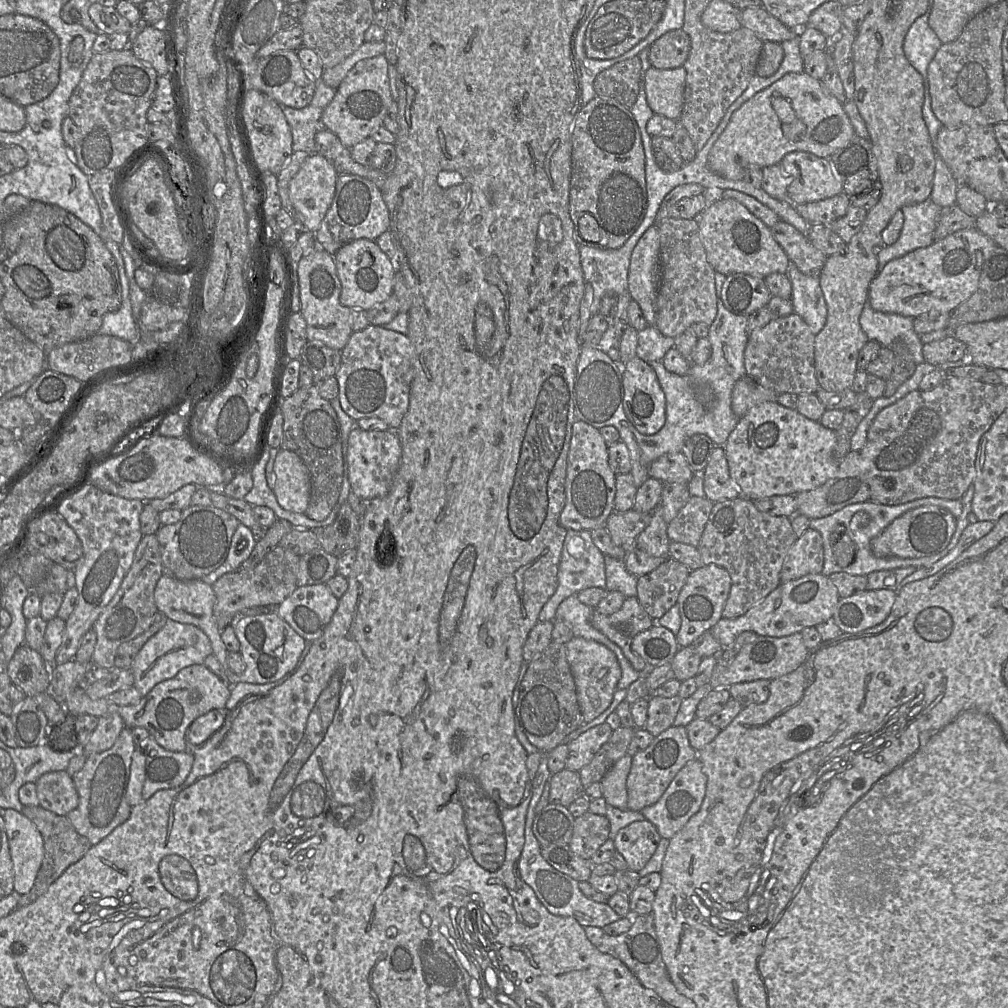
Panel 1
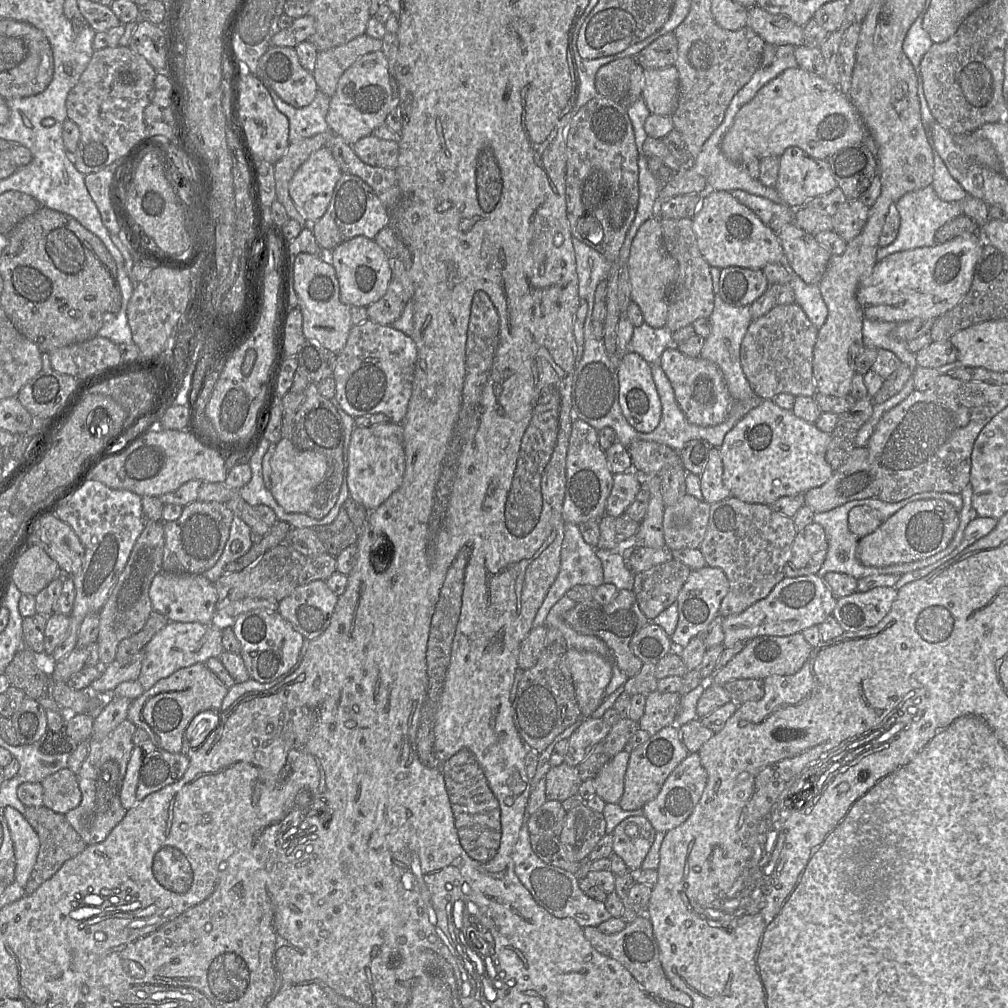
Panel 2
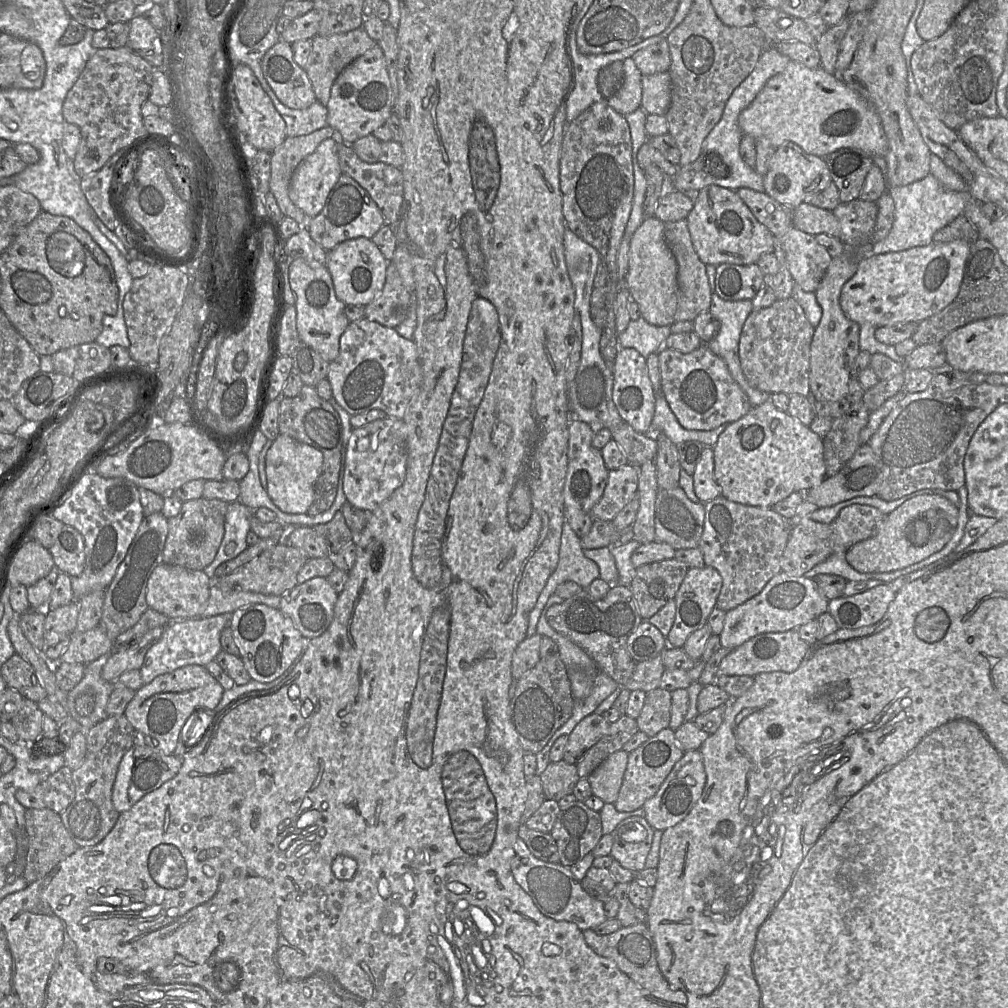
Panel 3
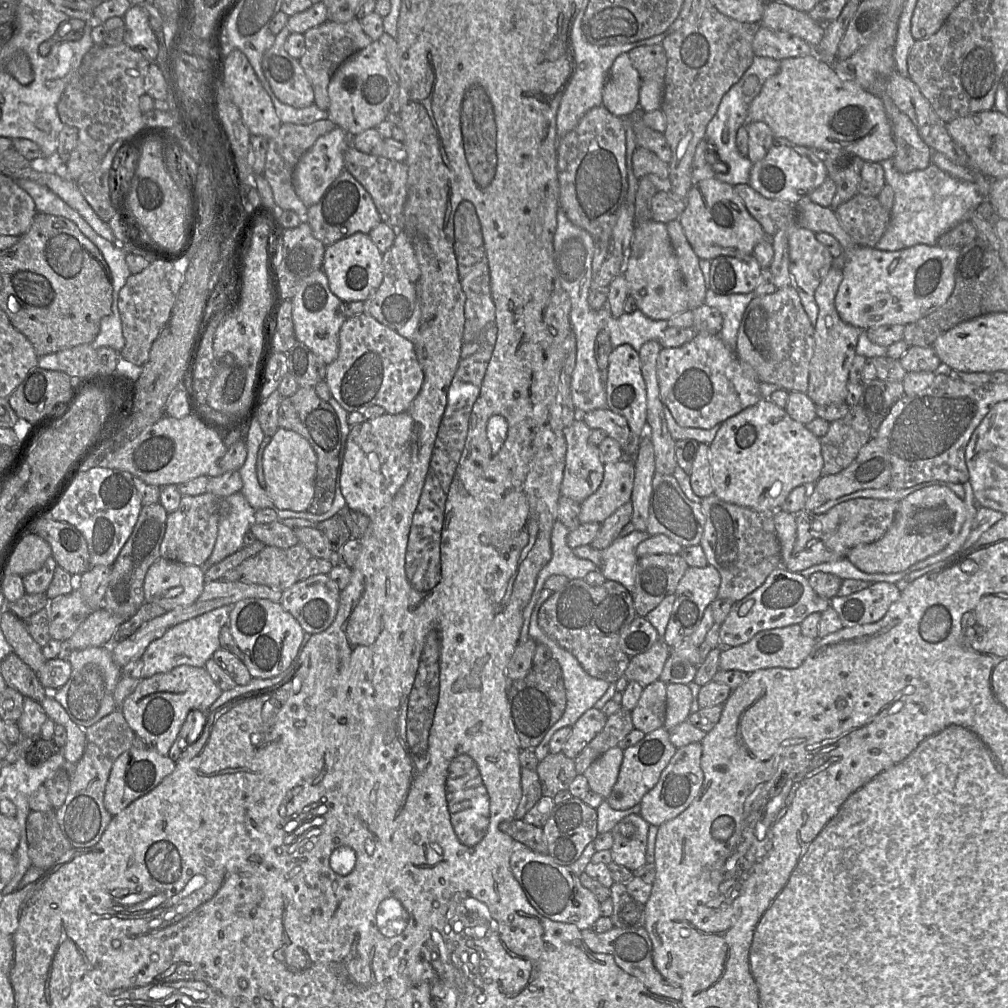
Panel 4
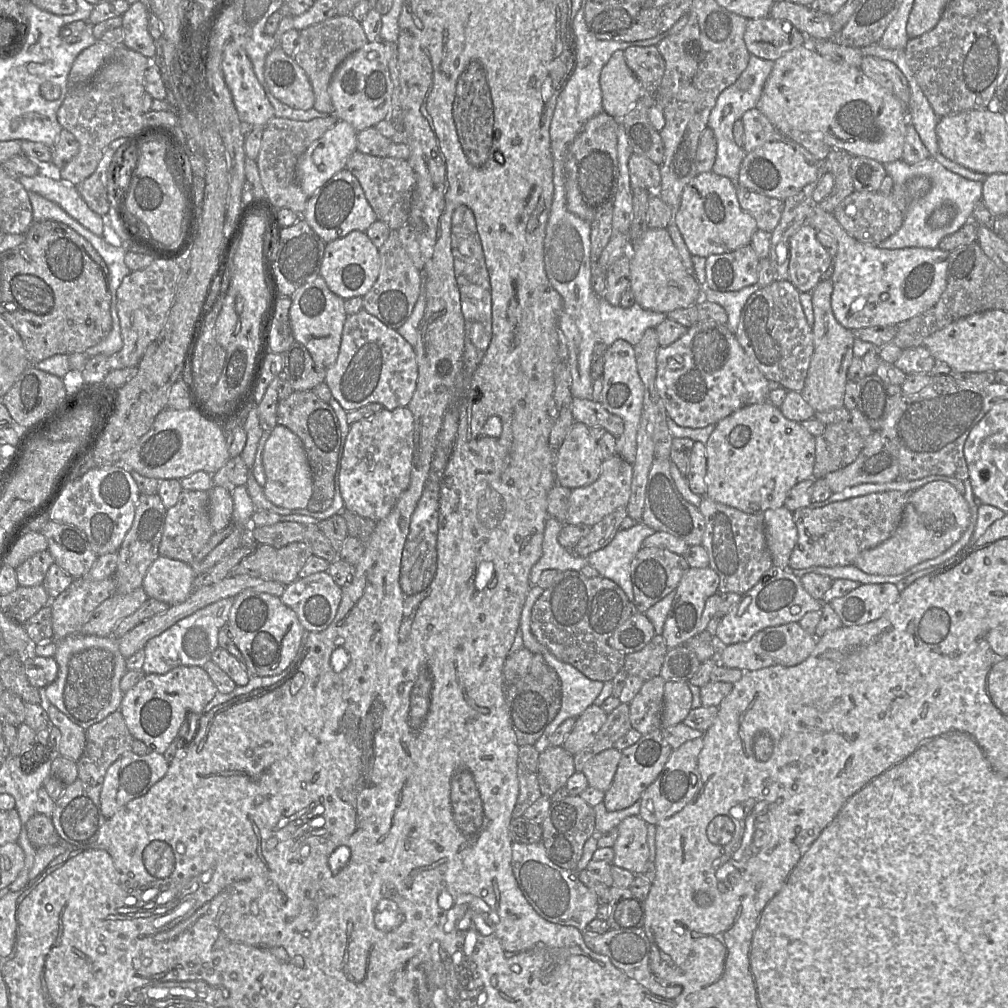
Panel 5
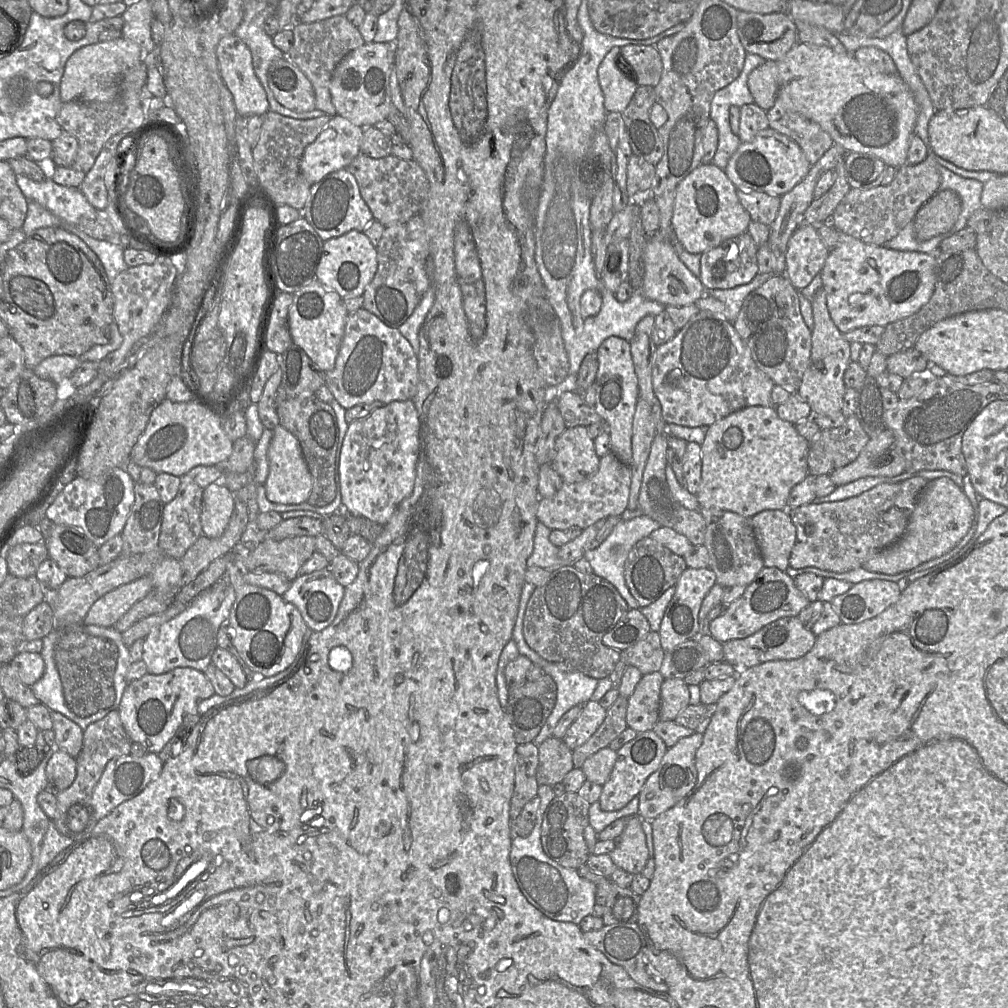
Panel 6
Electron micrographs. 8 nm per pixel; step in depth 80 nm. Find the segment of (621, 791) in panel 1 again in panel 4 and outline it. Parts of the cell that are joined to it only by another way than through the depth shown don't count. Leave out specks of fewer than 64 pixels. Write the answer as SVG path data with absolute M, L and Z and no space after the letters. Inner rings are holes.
M613 747L598 757L583 773L591 791L605 800L617 781L623 759L623 750Z

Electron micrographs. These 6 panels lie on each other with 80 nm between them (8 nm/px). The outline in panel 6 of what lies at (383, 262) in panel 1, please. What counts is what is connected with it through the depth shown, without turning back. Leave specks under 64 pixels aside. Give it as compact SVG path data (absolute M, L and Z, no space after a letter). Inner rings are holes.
M351 230L339 237L324 241L321 257L316 270L316 279L328 290L334 290L342 299L363 295L365 288L373 280L378 267L376 247L363 231Z

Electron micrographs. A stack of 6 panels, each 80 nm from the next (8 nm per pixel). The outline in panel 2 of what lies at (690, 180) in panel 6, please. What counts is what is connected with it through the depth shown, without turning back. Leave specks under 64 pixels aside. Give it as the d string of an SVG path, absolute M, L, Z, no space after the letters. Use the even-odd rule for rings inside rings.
M728 191L706 192L692 221L699 250L712 267L762 270L769 263L785 260L777 234Z

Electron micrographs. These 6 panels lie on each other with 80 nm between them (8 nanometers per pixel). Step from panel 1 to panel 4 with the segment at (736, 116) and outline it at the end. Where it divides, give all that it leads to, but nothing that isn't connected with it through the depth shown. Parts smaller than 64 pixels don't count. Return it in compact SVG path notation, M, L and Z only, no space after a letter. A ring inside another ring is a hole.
M814 51L814 55L786 58L780 61L780 68L778 72L766 80L760 93L754 98L754 100L751 102L749 106L747 123L756 122L756 121L766 123L771 128L775 138L786 138L787 140L790 140L792 143L796 145L807 147L816 152L830 152L832 150L847 150L859 156L864 161L879 163L883 160L891 159L896 151L896 145L892 136L891 126L886 116L882 100L877 96L866 91L857 83L846 79L842 79L836 73L830 62L826 62L823 59L819 58L815 53L815 51Z

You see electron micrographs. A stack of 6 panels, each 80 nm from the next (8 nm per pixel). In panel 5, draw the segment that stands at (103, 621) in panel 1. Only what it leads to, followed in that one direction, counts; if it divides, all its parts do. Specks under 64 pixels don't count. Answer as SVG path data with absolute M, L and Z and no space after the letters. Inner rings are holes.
M141 494L135 507L135 516L118 551L119 560L114 573L115 594L128 594L143 587L143 580L151 564L160 556L159 544L162 538L167 508L159 494Z

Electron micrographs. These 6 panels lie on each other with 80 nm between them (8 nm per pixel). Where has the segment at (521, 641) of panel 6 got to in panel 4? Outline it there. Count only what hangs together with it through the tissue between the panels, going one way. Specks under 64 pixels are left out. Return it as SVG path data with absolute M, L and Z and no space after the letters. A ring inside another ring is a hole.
M543 588L536 605L533 609L532 616L529 625L529 637L533 639L537 644L546 645L552 653L552 658L558 661L561 666L564 686L566 691L566 708L562 717L550 728L540 744L534 748L534 753L538 761L543 760L549 754L549 745L554 734L561 728L569 726L572 727L574 723L580 718L580 716L586 712L588 709L594 707L595 703L605 694L609 687L609 682L594 678L590 676L580 665L576 657L569 651L560 647L554 640L548 637L543 630L540 628L538 623L538 611L542 604L547 600L547 598L555 591Z

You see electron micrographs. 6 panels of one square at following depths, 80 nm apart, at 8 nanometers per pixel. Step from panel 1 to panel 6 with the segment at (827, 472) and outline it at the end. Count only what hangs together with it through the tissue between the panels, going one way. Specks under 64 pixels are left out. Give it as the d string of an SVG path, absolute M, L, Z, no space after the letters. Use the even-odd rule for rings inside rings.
M774 405L746 407L722 418L719 421L716 421L708 427L705 439L701 444L701 483L699 490L695 495L699 502L700 508L728 510L743 517L750 518L764 510L788 509L787 502L792 488L803 481L805 477L809 474L807 461L809 443L810 442L808 440L806 440L797 432L795 424L784 421L778 416L776 412L776 407Z

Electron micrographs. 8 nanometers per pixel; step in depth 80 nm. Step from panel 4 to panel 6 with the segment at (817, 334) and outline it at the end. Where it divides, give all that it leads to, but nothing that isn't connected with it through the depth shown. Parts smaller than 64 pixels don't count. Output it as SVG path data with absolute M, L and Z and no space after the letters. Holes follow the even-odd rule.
M823 288L812 299L814 328L812 330L812 346L810 364L807 367L797 396L808 403L812 415L835 414L842 412L842 404L846 392L844 373L850 362L850 343L832 321L828 307L826 292Z

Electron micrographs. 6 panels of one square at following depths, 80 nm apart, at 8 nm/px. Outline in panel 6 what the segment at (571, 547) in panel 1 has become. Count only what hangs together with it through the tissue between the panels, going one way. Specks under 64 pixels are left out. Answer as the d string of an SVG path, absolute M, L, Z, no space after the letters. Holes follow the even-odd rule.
M538 521L534 535L533 551L527 559L527 567L555 570L565 565L573 565L573 563L565 563L559 558L559 548L549 540L550 533L551 529Z

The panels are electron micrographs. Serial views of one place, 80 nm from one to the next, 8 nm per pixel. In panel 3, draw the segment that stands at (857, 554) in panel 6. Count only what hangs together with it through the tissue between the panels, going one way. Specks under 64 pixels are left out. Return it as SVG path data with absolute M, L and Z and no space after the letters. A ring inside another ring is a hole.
M853 504L844 507L829 524L803 518L792 527L781 557L781 570L790 576L803 576L814 566L838 552L846 552L854 544L875 536L885 523L887 515L870 505Z

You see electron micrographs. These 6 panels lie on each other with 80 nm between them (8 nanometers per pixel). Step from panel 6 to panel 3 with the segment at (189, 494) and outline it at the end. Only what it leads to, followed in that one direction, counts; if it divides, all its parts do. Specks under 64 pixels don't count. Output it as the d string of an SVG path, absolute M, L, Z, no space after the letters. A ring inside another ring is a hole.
M199 498L183 502L179 514L168 518L163 562L192 570L204 570L214 560L225 532L228 504L219 499Z

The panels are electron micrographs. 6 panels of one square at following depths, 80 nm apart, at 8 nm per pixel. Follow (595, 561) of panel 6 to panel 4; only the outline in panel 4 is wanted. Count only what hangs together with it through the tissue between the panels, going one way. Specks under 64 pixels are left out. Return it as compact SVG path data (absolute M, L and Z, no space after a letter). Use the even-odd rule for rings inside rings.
M634 530L625 537L617 537L606 549L601 551L602 564L599 571L606 580L619 582L632 594L638 560L636 548L649 537L647 531Z

